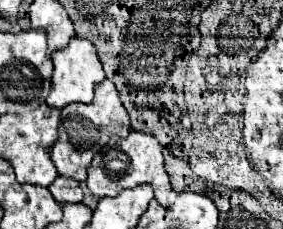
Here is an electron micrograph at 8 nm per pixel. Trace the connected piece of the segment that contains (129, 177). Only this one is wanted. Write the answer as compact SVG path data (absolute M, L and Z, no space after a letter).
M131 131L127 137L111 137L107 147L103 147L103 151L99 151L99 155L95 155L95 159L91 161L89 167L89 175L87 175L87 187L91 189L93 195L97 197L115 197L119 195L121 189L131 189L143 183L151 183L155 189L155 199L167 207L175 201L175 191L171 189L169 183L169 175L165 171L163 165L163 153L161 153L161 143L143 131Z

